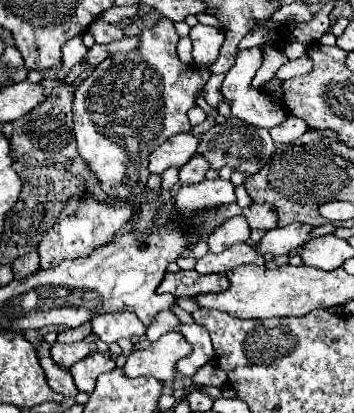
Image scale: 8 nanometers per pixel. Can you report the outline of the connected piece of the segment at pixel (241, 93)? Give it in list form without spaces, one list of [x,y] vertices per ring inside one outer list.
[[[251,47],[251,49],[243,49],[237,53],[235,57],[235,65],[229,69],[229,73],[225,73],[225,81],[223,81],[223,97],[231,101],[231,115],[235,119],[241,119],[249,125],[255,125],[255,127],[265,127],[265,129],[271,129],[279,123],[283,123],[287,117],[283,113],[283,107],[279,103],[273,103],[273,99],[269,99],[269,95],[261,95],[259,89],[253,89],[251,87],[251,79],[255,77],[255,71],[253,67],[261,67],[263,63],[263,51],[261,47]]]

